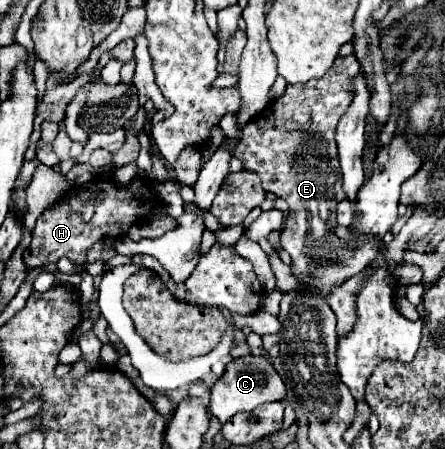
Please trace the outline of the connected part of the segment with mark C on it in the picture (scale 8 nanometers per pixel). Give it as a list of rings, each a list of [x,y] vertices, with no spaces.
[[[248,354],[248,356],[232,360],[226,366],[224,374],[220,376],[220,380],[212,386],[208,412],[210,412],[210,416],[218,418],[224,424],[238,412],[254,410],[256,406],[266,404],[266,402],[284,400],[284,396],[286,396],[286,386],[282,382],[280,374],[274,370],[274,366],[266,360],[266,356],[252,356],[252,354]]]

